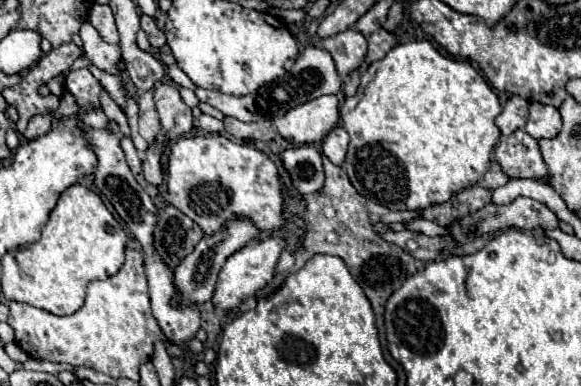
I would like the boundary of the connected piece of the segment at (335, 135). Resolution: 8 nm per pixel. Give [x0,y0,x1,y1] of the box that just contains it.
[323,127,349,165]

